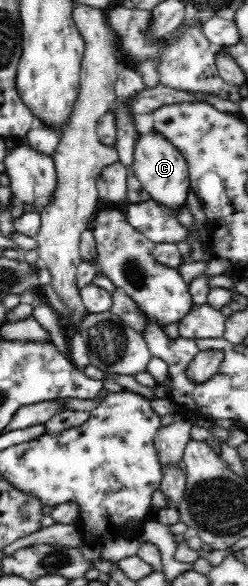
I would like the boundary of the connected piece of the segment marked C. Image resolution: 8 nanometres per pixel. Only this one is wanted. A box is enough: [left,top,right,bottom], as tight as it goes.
[133,130,191,214]

